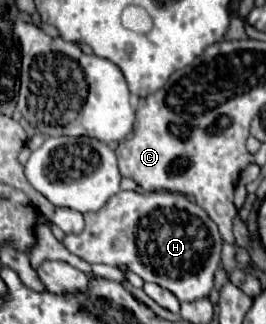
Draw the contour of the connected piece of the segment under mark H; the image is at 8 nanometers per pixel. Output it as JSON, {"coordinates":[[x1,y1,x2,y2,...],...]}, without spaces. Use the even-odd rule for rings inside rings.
{"coordinates":[[119,192,97,214,85,214,85,230,65,236,65,248,91,264,129,268,145,282,155,282,173,292,181,302,207,298,219,266,221,236,217,224,189,202,171,192]]}

